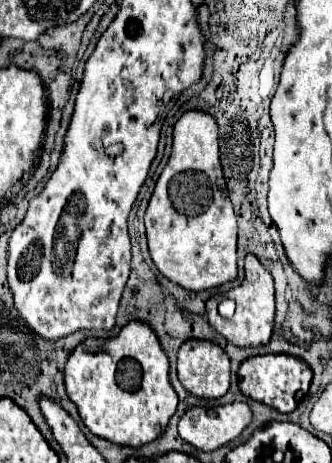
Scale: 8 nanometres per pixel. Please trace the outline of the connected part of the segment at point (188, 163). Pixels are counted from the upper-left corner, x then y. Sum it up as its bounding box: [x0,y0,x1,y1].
[146,110,238,290]

